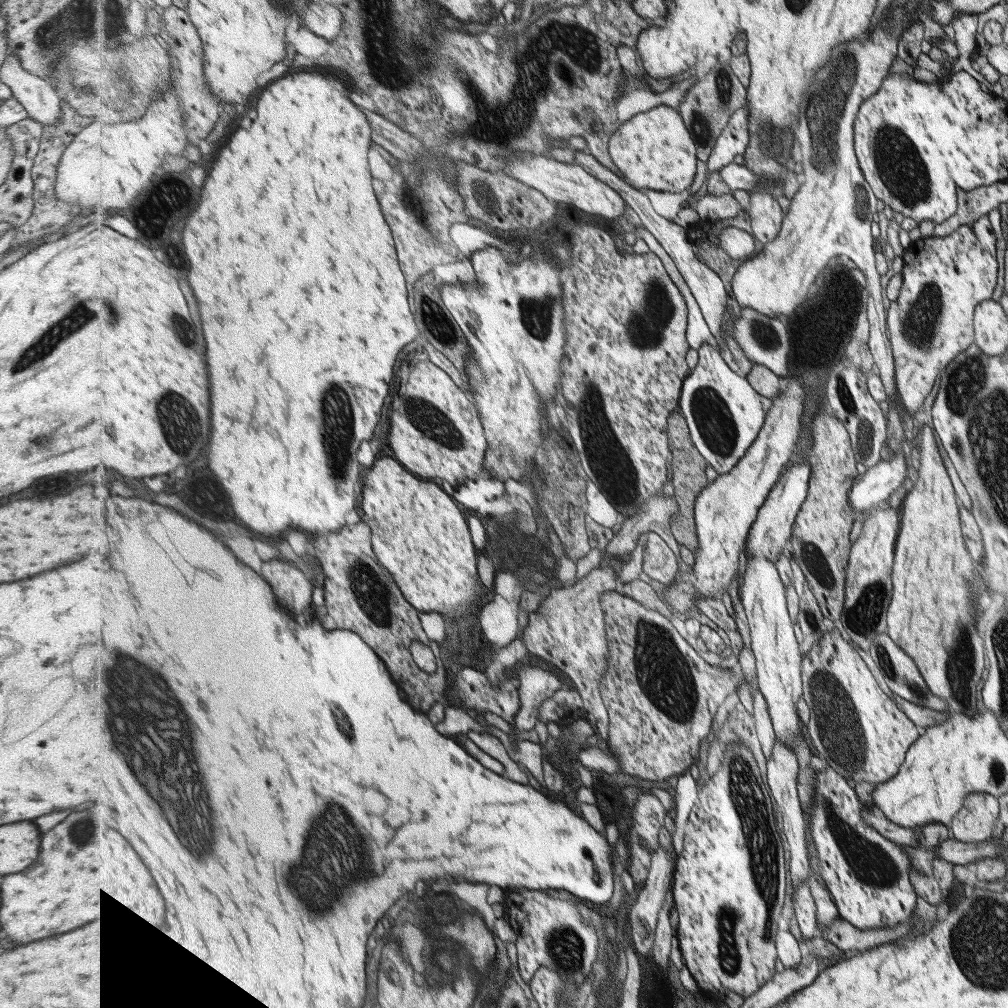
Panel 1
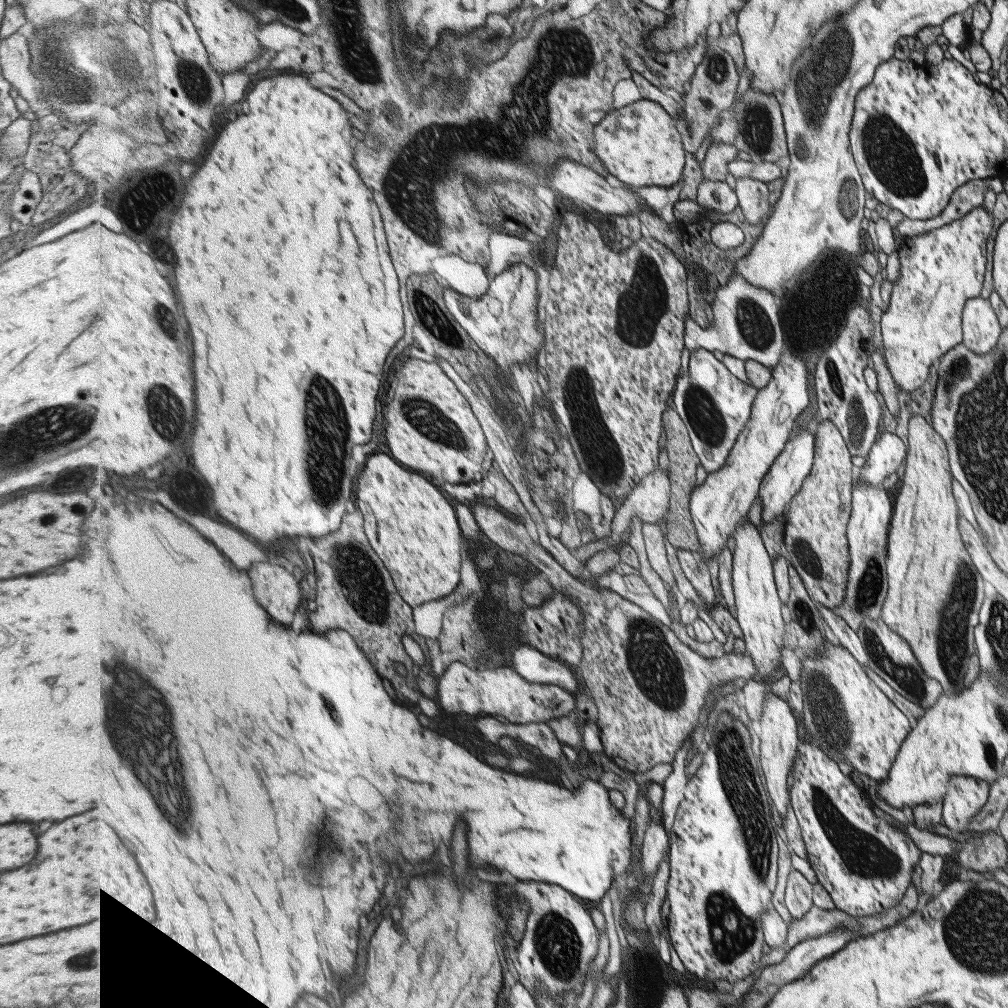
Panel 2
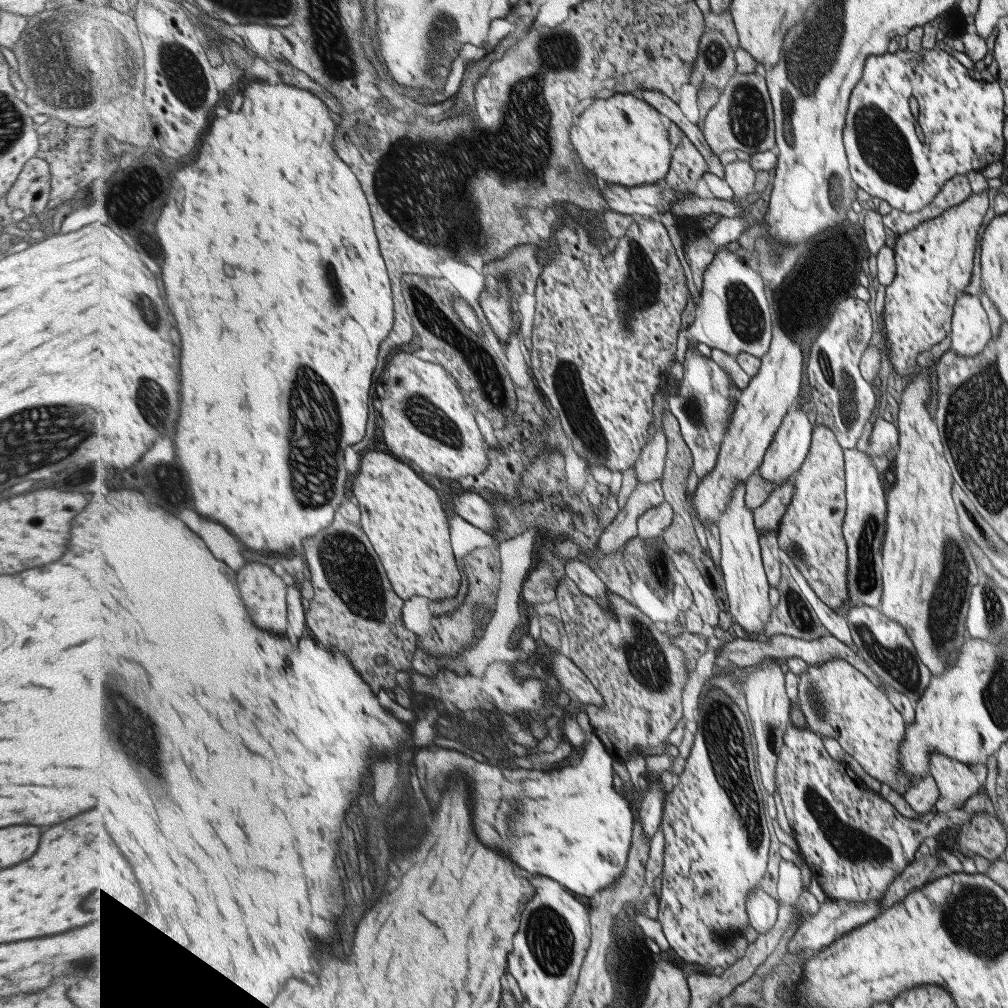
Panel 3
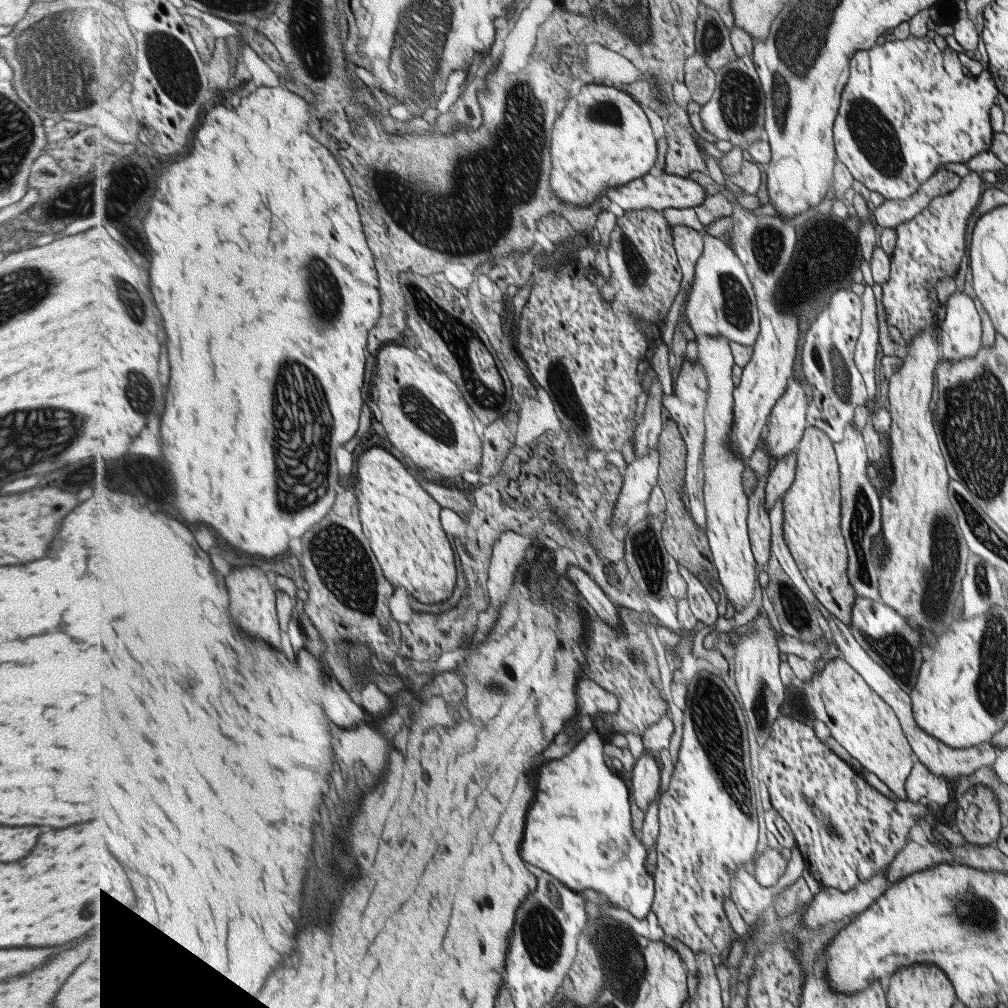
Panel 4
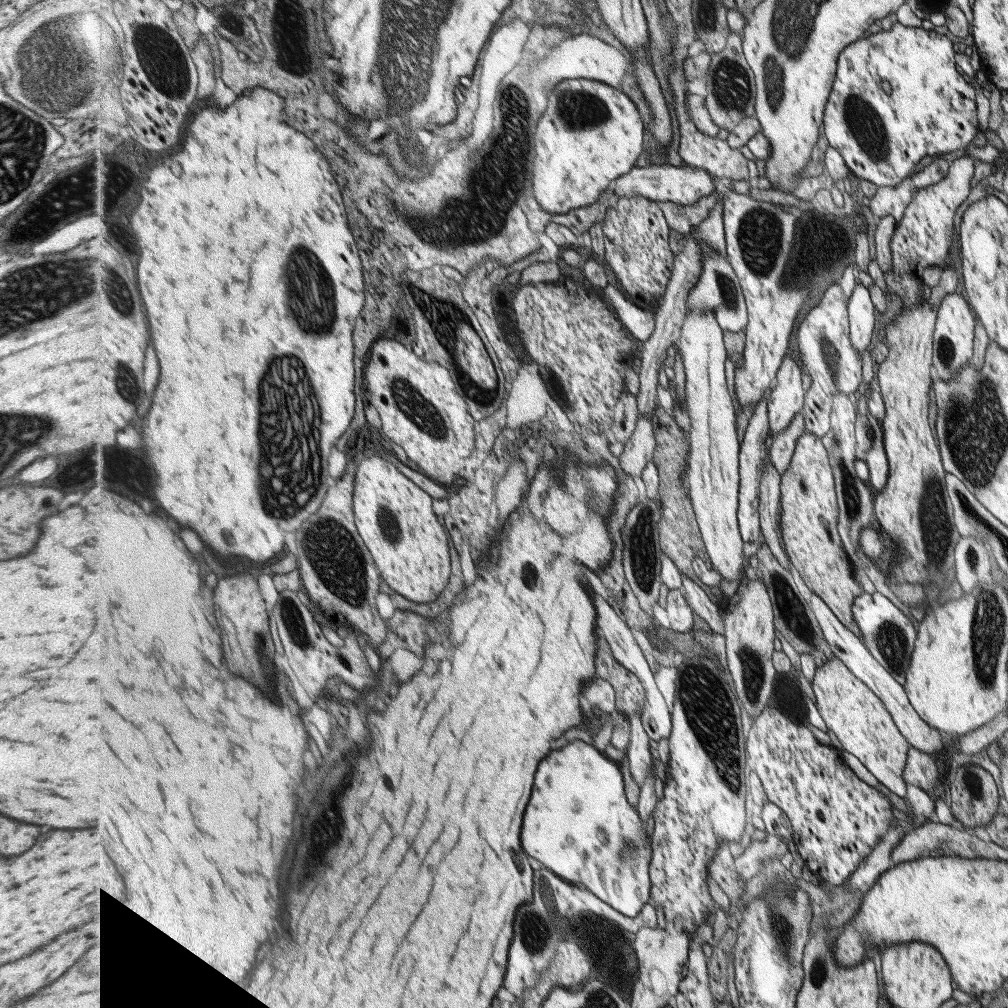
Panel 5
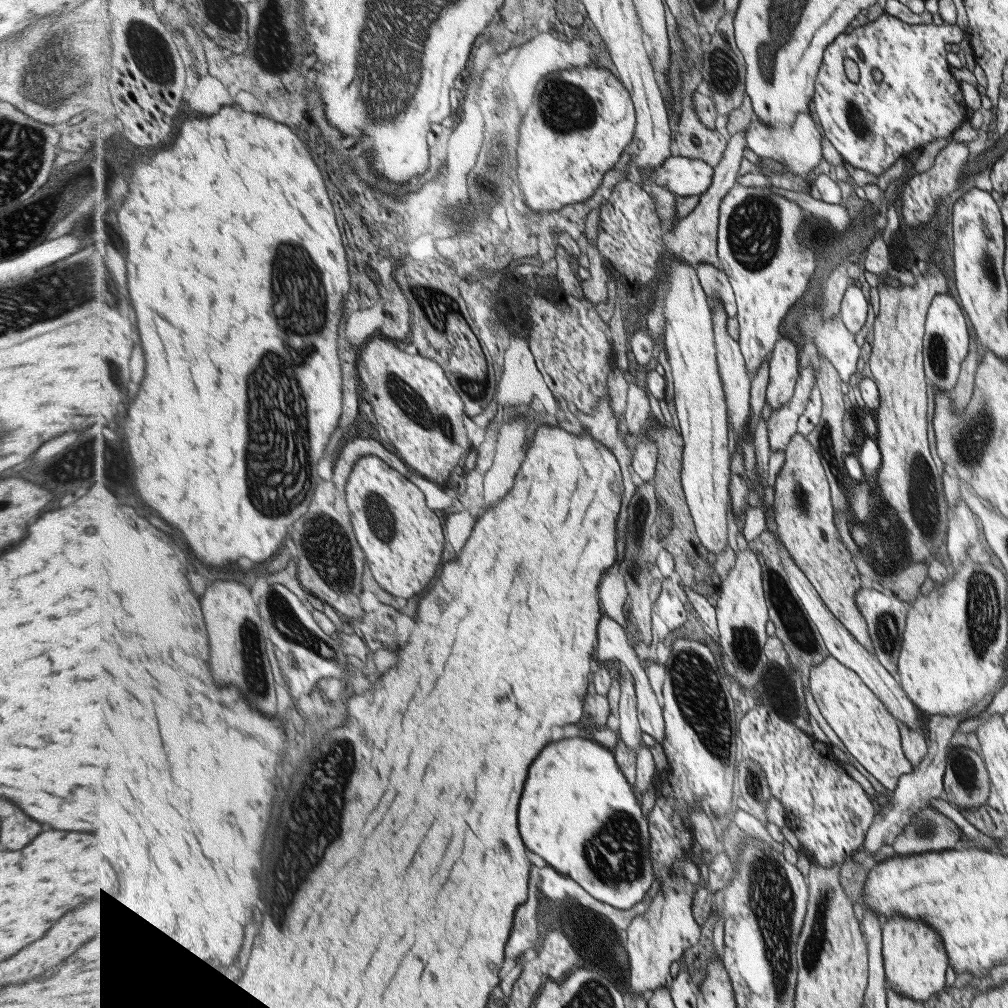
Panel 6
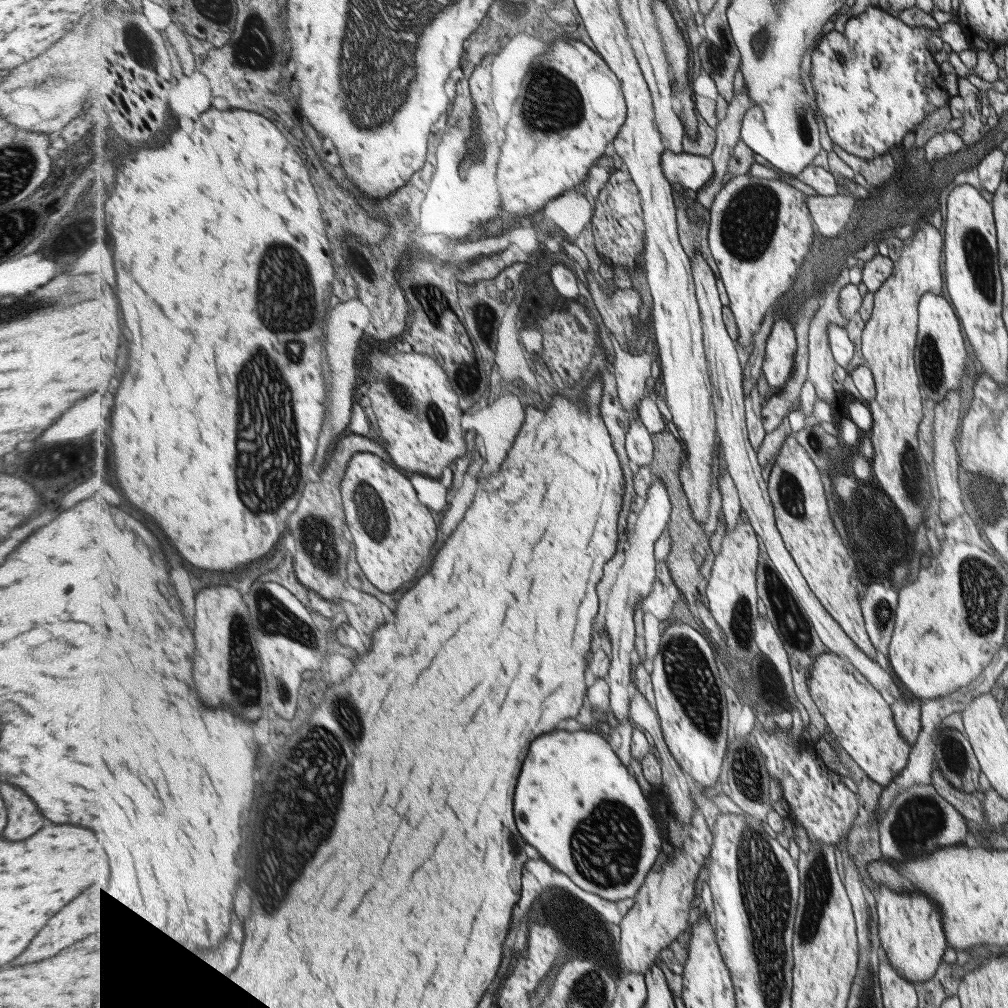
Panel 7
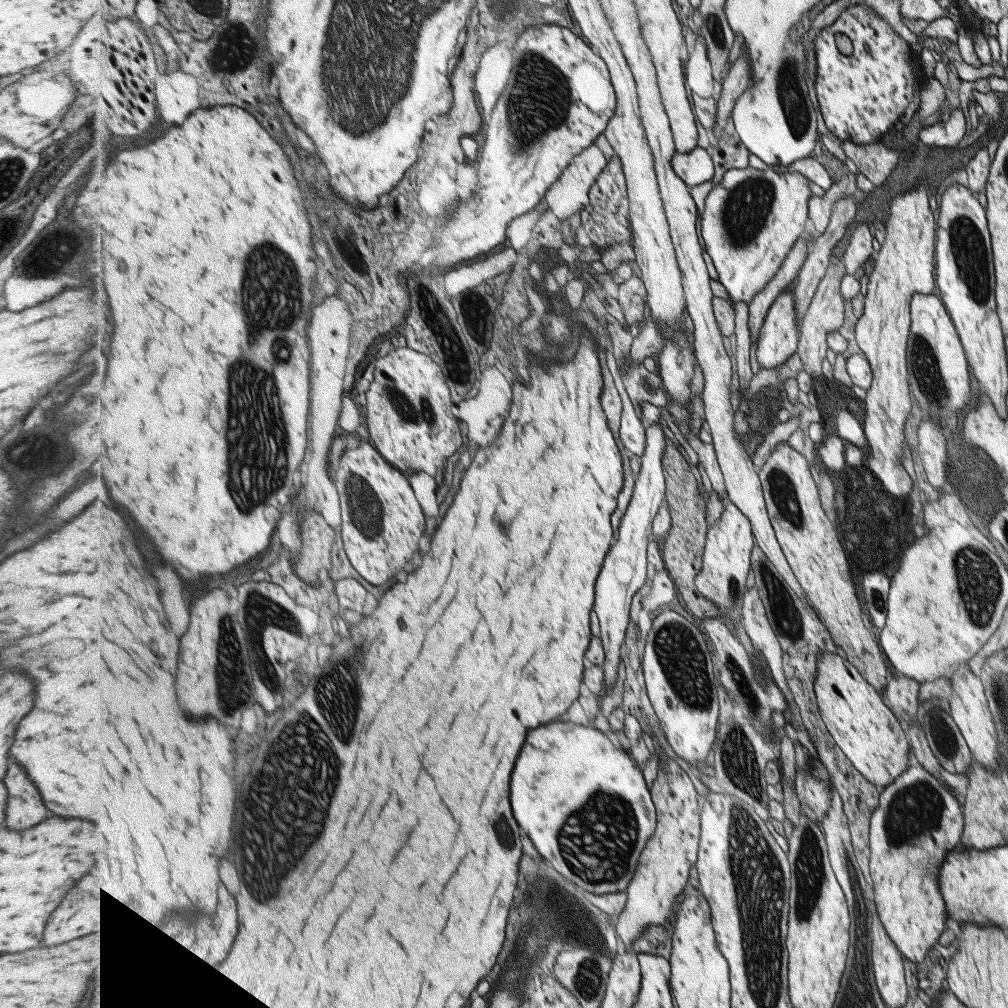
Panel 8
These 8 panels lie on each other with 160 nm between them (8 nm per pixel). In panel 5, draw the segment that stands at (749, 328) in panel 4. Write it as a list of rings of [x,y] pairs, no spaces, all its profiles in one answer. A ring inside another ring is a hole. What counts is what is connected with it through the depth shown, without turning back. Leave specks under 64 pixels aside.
[[[703,241],[702,248],[702,265],[703,272],[695,284],[695,288],[689,294],[689,300],[687,300],[687,310],[695,311],[697,313],[705,313],[711,311],[715,314],[715,320],[719,322],[719,326],[724,330],[731,332],[743,332],[746,330],[749,324],[749,311],[744,295],[744,290],[733,268],[731,261],[723,255],[720,255],[719,251],[715,248],[711,248],[708,242]]]

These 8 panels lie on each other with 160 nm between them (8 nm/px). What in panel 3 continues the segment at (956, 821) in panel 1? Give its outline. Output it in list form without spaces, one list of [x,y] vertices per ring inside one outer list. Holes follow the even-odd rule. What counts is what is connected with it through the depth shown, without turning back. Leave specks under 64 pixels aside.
[[[934,752],[928,754],[928,767],[938,788],[939,798],[935,801],[934,809],[941,812],[962,808],[964,802],[983,788],[985,782],[985,764],[963,764]]]

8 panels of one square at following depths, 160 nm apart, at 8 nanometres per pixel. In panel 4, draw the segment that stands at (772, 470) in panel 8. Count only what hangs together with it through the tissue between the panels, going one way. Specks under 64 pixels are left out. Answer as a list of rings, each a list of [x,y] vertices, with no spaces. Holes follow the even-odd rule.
[[[807,425],[799,441],[798,449],[795,451],[794,479],[781,498],[782,538],[798,572],[810,587],[819,604],[837,620],[848,625],[857,594],[847,582],[847,574],[845,574],[847,554],[845,554],[845,544],[841,538],[841,474],[837,474],[833,447],[831,439],[822,430]]]

